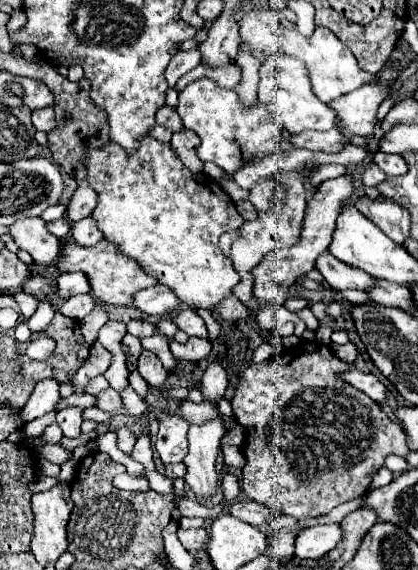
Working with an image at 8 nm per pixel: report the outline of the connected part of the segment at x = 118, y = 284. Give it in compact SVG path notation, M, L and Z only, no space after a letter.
M103 239L95 247L81 247L75 241L67 241L63 245L63 253L57 259L57 269L61 273L65 271L83 271L89 277L91 283L91 293L95 299L109 303L109 305L125 305L133 307L133 295L145 287L157 285L157 279L153 275L145 275L141 267L137 267L135 259L129 259L127 255L121 255L113 243Z

